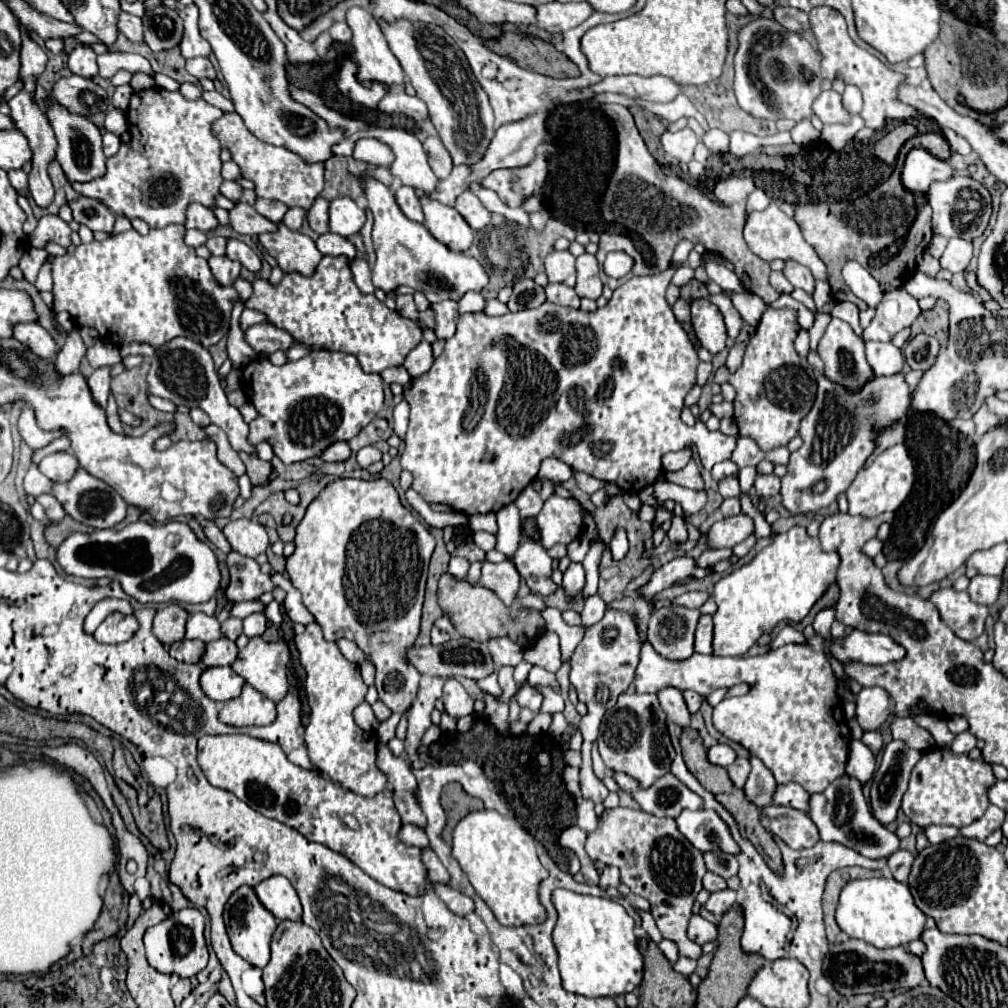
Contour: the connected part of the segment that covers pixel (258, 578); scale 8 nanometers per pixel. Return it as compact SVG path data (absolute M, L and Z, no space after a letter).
M231 552L227 556L227 566L231 572L231 582L225 590L229 602L259 600L263 592L273 592L275 584L271 582L271 576L263 574L253 558Z

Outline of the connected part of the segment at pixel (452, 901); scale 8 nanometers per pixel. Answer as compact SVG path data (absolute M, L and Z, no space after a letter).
M435 884L433 888L435 888L435 894L447 904L447 908L449 908L453 914L457 914L457 916L467 916L467 914L473 912L475 904L473 904L473 900L471 900L469 896L463 896L461 892L457 892L455 888L445 886L445 884Z

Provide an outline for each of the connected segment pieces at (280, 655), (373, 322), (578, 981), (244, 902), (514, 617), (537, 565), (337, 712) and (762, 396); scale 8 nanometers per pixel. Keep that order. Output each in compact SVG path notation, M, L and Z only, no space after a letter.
M251 638L231 668L269 700L279 702L289 690L287 666L289 648L285 642L265 642L263 638Z
M323 256L315 274L309 278L291 272L291 274L283 276L279 286L271 286L267 280L261 280L261 278L253 280L251 284L253 284L253 296L251 296L251 300L247 300L247 308L261 310L263 314L267 314L271 324L291 332L291 336L295 336L297 342L307 344L313 350L325 348L325 350L341 350L341 352L353 354L361 362L361 368L365 372L383 372L389 366L401 366L405 356L423 338L421 328L413 320L407 320L407 318L399 316L399 312L389 310L375 296L363 296L359 292L359 288L353 282L351 268L343 256L339 256L339 258Z
M565 888L553 892L553 904L559 914L553 940L559 952L563 988L589 998L637 990L643 980L643 962L637 948L635 920L627 910L617 900L577 894Z
M241 886L239 890L233 892L233 896L227 902L227 908L223 912L225 916L225 926L229 932L229 940L233 950L247 960L249 964L257 966L257 968L265 968L269 962L269 946L271 946L271 938L273 932L277 928L277 918L259 902L255 890L251 886Z
M443 574L439 580L439 606L449 616L455 630L475 642L489 642L491 638L507 636L521 644L521 648L531 648L537 642L539 632L545 630L545 620L537 610L529 610L519 604L505 606L493 590L485 586L471 586L465 580L455 580L451 574Z
M525 538L519 544L517 552L511 556L511 562L515 564L517 572L525 578L531 592L549 596L557 590L557 584L551 580L551 558L539 542Z
M317 622L295 636L301 664L307 670L305 694L311 706L311 720L305 728L305 744L313 766L333 782L349 788L359 796L375 796L387 788L387 776L377 768L377 744L375 732L361 730L353 720L353 710L365 700L367 684L361 678L359 666L349 662L335 642L323 638L323 630Z
M767 308L757 324L757 332L751 338L743 362L735 372L727 372L715 378L717 384L729 382L735 390L735 422L739 426L739 436L749 436L757 442L761 450L773 450L787 446L791 438L797 436L801 420L809 414L817 382L813 368L805 358L795 352L795 338L799 332L797 316L789 308Z

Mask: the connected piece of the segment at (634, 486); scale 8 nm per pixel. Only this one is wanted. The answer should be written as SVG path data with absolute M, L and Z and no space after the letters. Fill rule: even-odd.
M667 268L665 272L653 274L653 276L633 276L631 280L627 280L623 286L619 286L613 292L613 298L609 300L609 304L605 308L597 308L595 312L589 312L589 314L583 310L557 306L553 302L543 302L535 310L523 310L523 312L515 312L515 314L509 312L509 314L497 316L497 318L491 318L483 312L463 314L457 322L455 336L445 342L443 354L439 358L435 358L431 370L417 378L411 378L411 386L403 390L403 398L407 400L407 404L411 408L411 420L409 420L409 432L405 436L405 450L401 454L401 466L403 466L403 470L409 470L413 474L411 488L417 490L427 502L445 502L455 512L487 514L491 510L497 512L503 506L515 502L515 498L523 492L523 488L537 476L541 460L549 458L549 456L555 456L555 458L563 460L565 464L569 464L573 470L585 472L597 480L613 482L621 490L631 492L631 494L655 484L655 480L663 472L661 458L669 450L681 450L687 444L695 444L705 454L705 458L715 458L715 460L721 458L721 462L729 460L735 450L735 444L737 444L735 436L725 436L721 432L709 432L705 426L691 428L691 426L685 426L679 418L681 408L683 408L683 398L689 392L689 388L695 386L695 368L699 364L699 358L697 358L697 352L695 352L691 340L687 338L685 330L681 328L681 324L677 322L677 318L671 312L671 306L665 300L665 290L671 282L673 272L675 272L675 268ZM715 442L717 442L717 448L721 448L721 450L717 456L709 456L709 448L713 448Z

